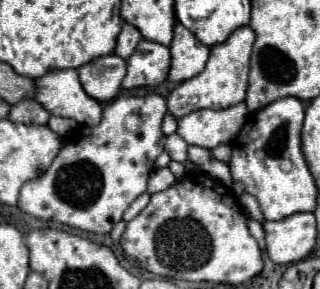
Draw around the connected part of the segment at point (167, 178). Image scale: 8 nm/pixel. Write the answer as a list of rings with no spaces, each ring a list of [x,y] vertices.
[[[168,167],[156,168],[150,178],[148,178],[148,194],[156,194],[156,192],[162,192],[166,188],[170,188],[172,184],[176,182],[176,178]]]

